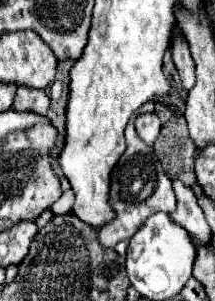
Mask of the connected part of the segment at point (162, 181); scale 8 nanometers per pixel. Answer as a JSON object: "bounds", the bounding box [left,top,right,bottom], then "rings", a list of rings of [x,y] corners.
{"bounds":[97,102,175,249],"rings":[[[154,102],[145,103],[132,115],[129,125],[125,129],[127,149],[111,173],[111,187],[109,187],[109,203],[111,203],[113,211],[117,213],[117,217],[113,221],[109,221],[107,225],[97,227],[97,239],[99,239],[101,247],[113,249],[119,241],[129,241],[139,231],[139,227],[143,225],[143,221],[149,215],[159,213],[159,211],[173,213],[173,209],[175,209],[175,193],[171,187],[171,179],[163,173],[163,167],[161,167],[159,159],[155,157],[153,147],[143,143],[135,133],[134,121],[137,115],[154,112],[154,110]]]}

